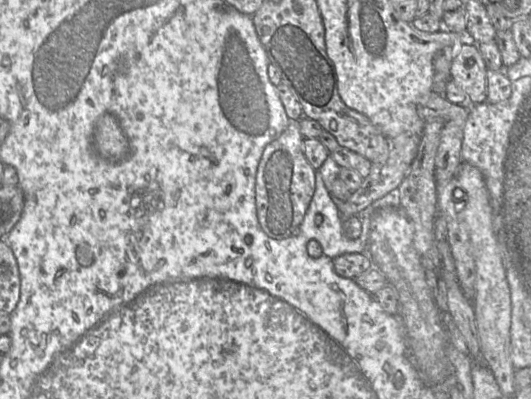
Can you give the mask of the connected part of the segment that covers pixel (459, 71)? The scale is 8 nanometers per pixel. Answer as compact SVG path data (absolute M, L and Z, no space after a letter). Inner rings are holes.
M463 44L452 60L450 79L466 94L471 105L486 101L486 70L481 54L473 44Z

